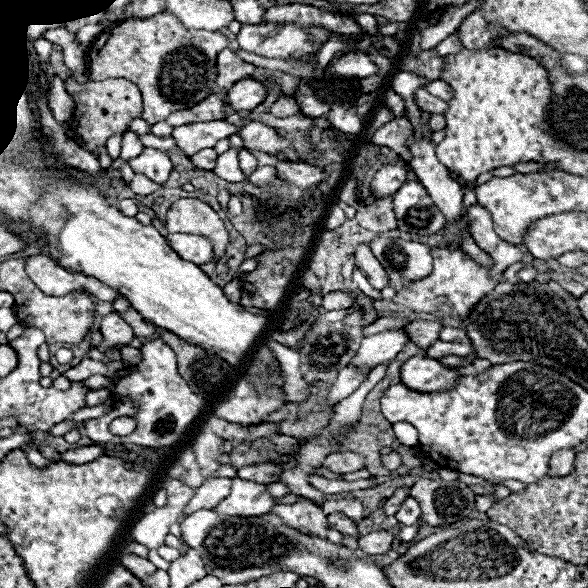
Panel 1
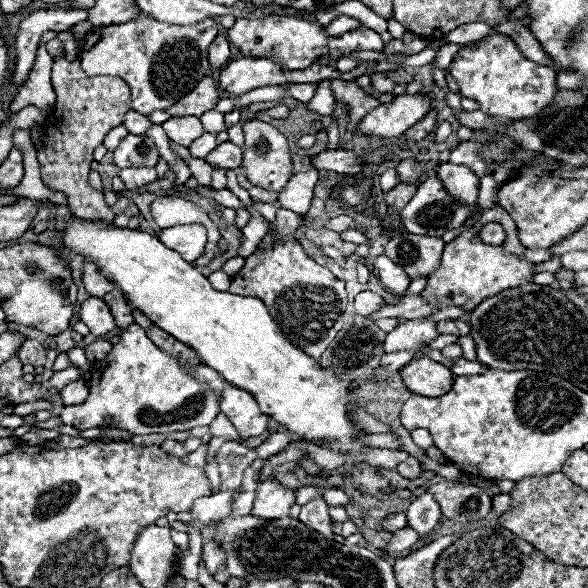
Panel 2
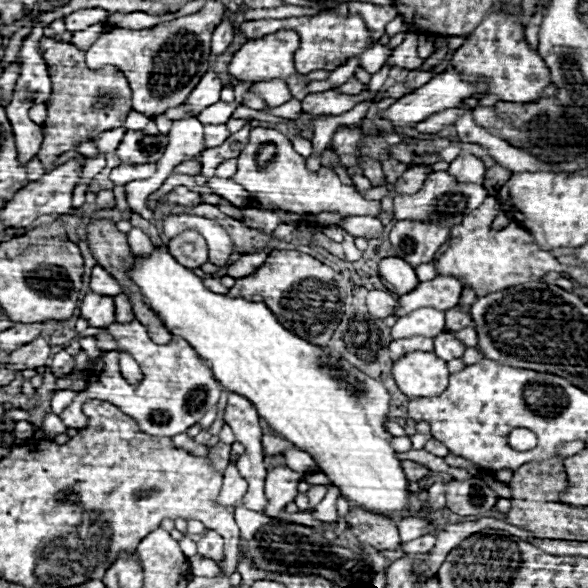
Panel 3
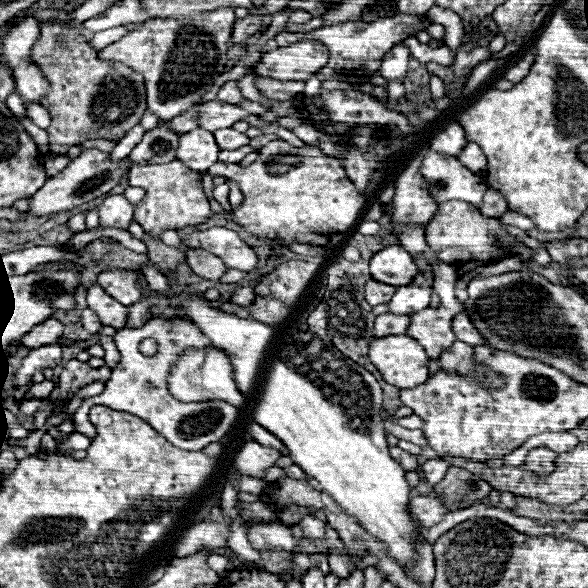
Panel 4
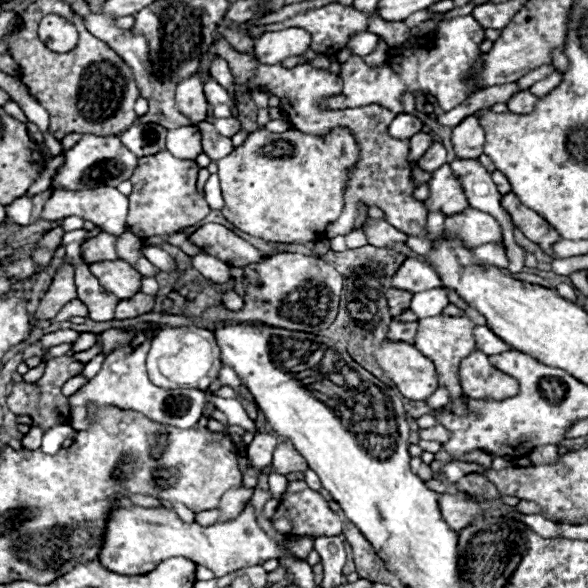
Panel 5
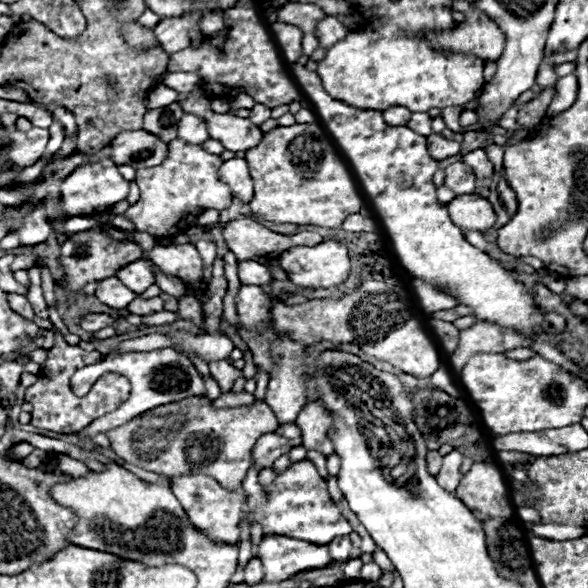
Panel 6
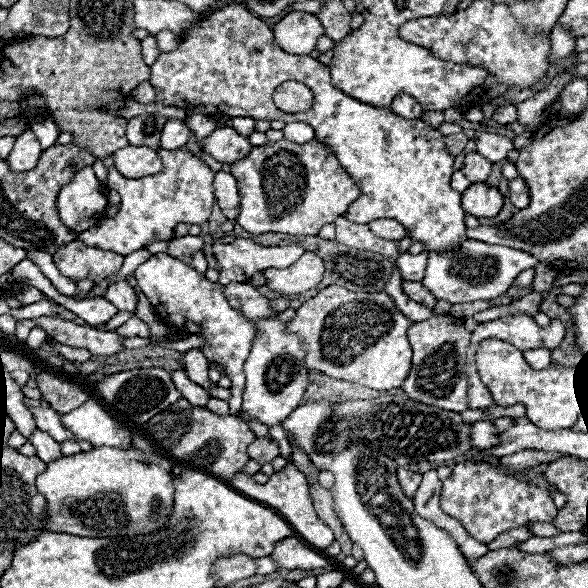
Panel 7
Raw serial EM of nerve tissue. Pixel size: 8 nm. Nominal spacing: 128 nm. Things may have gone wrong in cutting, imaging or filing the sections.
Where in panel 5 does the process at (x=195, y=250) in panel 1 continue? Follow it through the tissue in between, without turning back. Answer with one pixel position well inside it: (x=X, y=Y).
(x=214, y=270)

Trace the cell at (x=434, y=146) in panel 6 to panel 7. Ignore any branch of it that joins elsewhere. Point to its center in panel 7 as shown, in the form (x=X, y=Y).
(x=456, y=143)

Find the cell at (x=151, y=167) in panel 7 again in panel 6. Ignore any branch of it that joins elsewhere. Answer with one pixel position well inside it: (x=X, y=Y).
(x=136, y=148)

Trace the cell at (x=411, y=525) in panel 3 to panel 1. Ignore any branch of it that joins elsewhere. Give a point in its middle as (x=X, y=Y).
(x=378, y=543)

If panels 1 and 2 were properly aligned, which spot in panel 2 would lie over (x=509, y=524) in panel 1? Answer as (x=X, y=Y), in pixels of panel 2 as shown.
(x=520, y=530)

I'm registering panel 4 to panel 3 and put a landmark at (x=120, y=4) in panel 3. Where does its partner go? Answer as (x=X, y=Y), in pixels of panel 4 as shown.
(x=128, y=10)

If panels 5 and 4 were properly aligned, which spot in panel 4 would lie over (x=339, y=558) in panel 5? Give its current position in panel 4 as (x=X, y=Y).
(x=322, y=546)

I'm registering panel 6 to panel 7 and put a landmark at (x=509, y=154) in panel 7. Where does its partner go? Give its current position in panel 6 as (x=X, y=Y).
(x=504, y=154)

